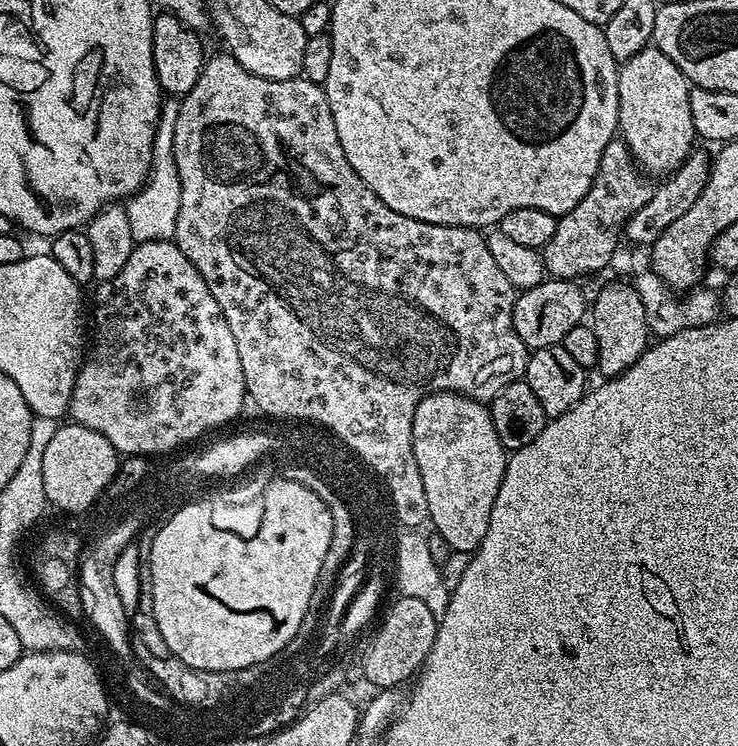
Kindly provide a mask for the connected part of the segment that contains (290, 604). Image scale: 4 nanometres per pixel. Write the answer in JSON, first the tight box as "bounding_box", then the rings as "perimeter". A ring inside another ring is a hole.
{"bounding_box":[148,478,332,671],"perimeter":[[[277,478],[267,487],[268,516],[264,516],[264,528],[260,528],[260,536],[256,536],[252,544],[240,544],[240,540],[232,540],[232,536],[224,536],[224,532],[215,532],[208,525],[208,516],[204,516],[204,512],[200,512],[200,508],[196,508],[191,502],[185,503],[184,508],[178,510],[176,508],[168,517],[173,516],[164,525],[156,528],[156,537],[153,539],[148,563],[150,573],[153,574],[152,612],[169,653],[182,662],[186,662],[186,666],[194,666],[202,671],[234,671],[242,667],[254,666],[255,663],[266,662],[270,657],[278,655],[288,643],[294,640],[299,627],[306,623],[306,617],[309,615],[310,594],[314,594],[314,582],[318,582],[318,570],[322,570],[326,550],[330,550],[330,534],[332,533],[330,510],[322,502],[322,498],[318,498],[318,494],[314,494],[306,486],[293,480]]]}

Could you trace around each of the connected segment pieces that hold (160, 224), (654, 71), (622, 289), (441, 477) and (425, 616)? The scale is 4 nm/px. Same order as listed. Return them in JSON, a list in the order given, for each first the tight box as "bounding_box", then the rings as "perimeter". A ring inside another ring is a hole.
[{"bounding_box":[127,98,182,244],"perimeter":[[[168,98],[161,103],[160,121],[154,134],[152,147],[152,167],[148,169],[148,179],[143,188],[127,201],[130,218],[130,234],[134,234],[137,244],[151,240],[172,240],[178,226],[178,206],[182,190],[178,182],[178,168],[174,162],[174,122],[178,122],[180,100]]]},{"bounding_box":[618,46,697,177],"perimeter":[[[655,46],[644,48],[634,58],[623,61],[618,71],[619,135],[649,177],[667,177],[688,157],[697,139],[690,118],[690,82],[672,59]]]},{"bounding_box":[590,284,650,378],"perimeter":[[[608,284],[596,300],[590,304],[590,323],[594,330],[594,338],[598,338],[598,362],[596,368],[601,377],[611,378],[622,374],[644,353],[650,344],[650,333],[646,322],[646,306],[642,306],[642,298],[638,298],[635,287],[628,284]]]},{"bounding_box":[412,392,509,553],"perimeter":[[[434,392],[424,396],[412,418],[412,449],[418,474],[422,474],[422,490],[426,490],[431,527],[436,527],[437,534],[449,544],[451,551],[475,553],[490,526],[490,510],[494,510],[494,498],[498,498],[509,458],[498,438],[498,430],[494,430],[491,411],[481,401],[471,400],[459,392]]]},{"bounding_box":[358,596,438,690],"perimeter":[[[404,596],[396,598],[384,610],[382,619],[375,625],[376,633],[358,664],[358,671],[365,681],[368,679],[373,684],[373,689],[396,690],[399,684],[407,685],[419,673],[421,665],[430,654],[430,646],[434,646],[436,637],[438,617],[430,612],[425,603],[418,602],[417,598]]]}]

